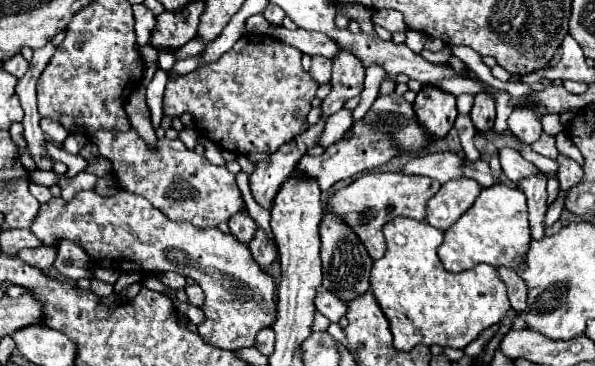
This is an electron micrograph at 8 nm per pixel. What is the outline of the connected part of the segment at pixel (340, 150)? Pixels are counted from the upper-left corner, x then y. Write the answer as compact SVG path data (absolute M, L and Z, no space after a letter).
M398 94L378 96L368 114L352 124L354 138L338 140L332 146L326 148L322 156L302 156L292 176L306 176L318 182L320 190L326 192L332 184L344 178L352 178L364 170L372 170L376 166L386 164L390 158L402 154L402 152L420 152L424 144L428 144L428 136L418 126L412 106Z

